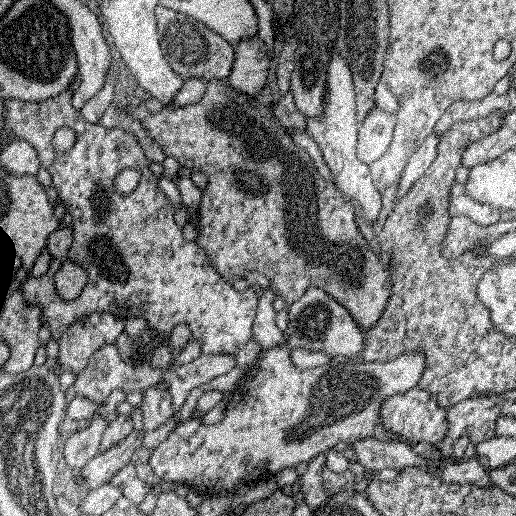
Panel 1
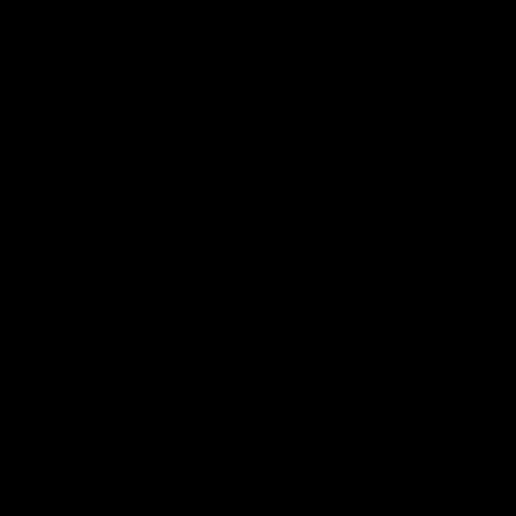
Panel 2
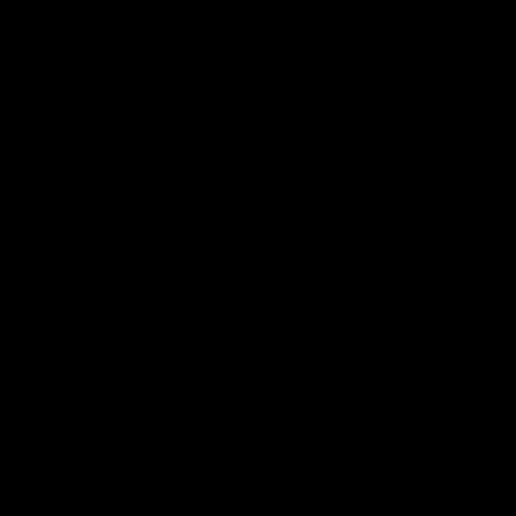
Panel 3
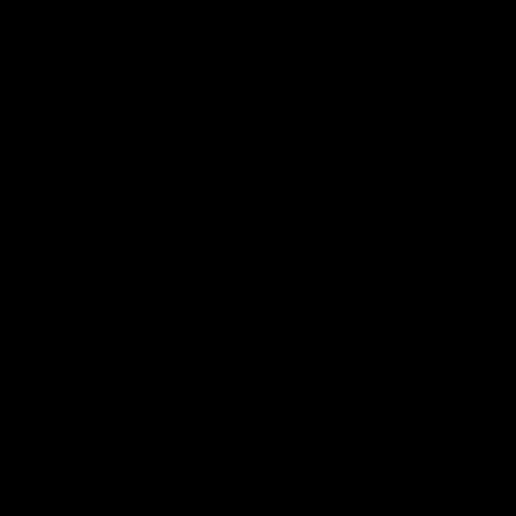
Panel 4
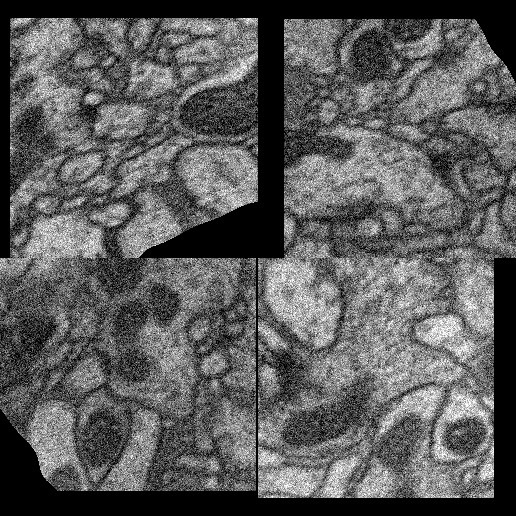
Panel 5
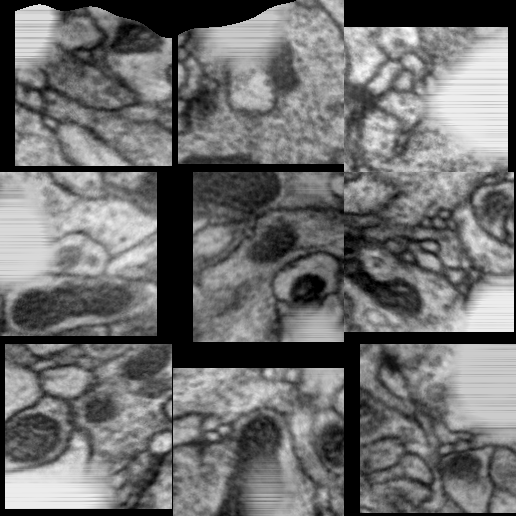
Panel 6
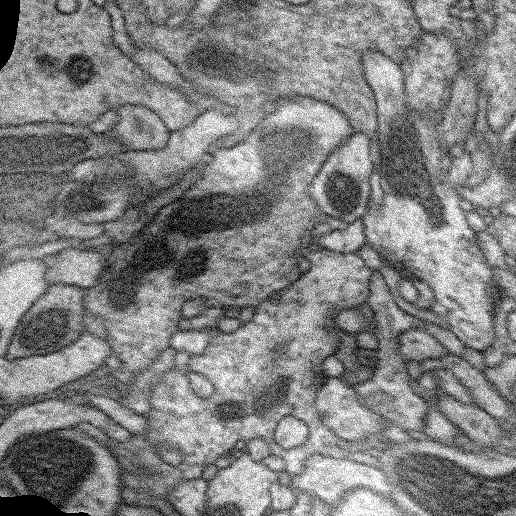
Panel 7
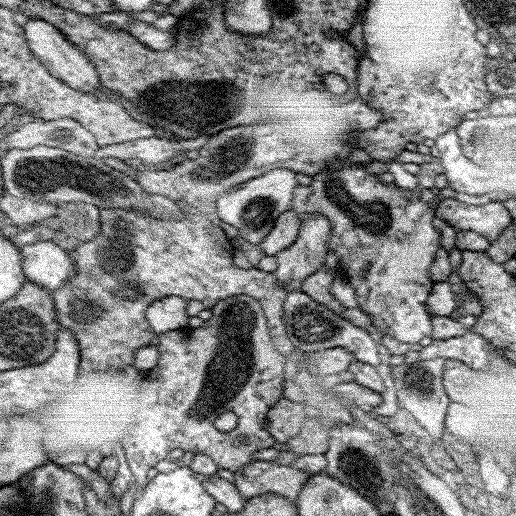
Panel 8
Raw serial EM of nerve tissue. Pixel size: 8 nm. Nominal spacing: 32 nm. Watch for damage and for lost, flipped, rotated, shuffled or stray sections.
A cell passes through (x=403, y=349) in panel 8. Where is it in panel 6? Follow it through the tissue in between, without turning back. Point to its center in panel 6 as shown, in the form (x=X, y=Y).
(x=446, y=437)

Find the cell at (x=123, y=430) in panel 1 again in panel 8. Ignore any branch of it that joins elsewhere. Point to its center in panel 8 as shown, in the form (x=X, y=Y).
(x=365, y=375)

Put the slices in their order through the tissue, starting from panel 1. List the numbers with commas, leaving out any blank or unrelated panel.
1, 7, 5, 6, 8

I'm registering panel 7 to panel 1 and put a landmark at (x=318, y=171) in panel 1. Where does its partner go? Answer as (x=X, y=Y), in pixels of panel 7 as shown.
(x=181, y=195)

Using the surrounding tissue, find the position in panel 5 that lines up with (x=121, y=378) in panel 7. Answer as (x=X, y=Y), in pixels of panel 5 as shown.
(x=180, y=430)

